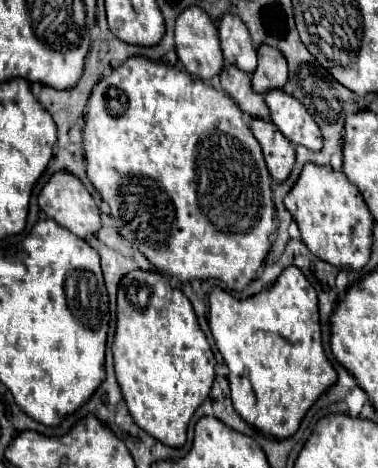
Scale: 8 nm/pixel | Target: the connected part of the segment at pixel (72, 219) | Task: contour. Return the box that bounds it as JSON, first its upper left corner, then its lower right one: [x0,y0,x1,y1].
[38,171,100,239]

